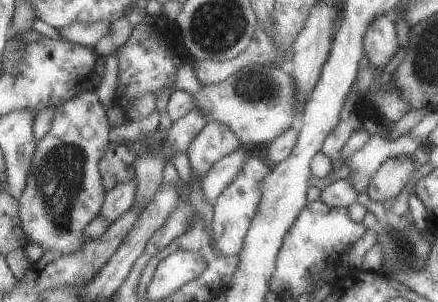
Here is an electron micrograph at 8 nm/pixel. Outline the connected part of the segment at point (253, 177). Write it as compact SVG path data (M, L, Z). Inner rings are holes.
M251 151L234 180L219 194L212 212L212 234L214 234L214 248L220 255L227 257L237 255L242 250L244 235L259 206L261 180L269 171L269 167L270 165L261 157L259 152Z

